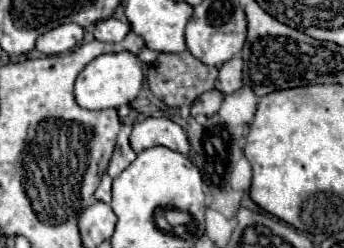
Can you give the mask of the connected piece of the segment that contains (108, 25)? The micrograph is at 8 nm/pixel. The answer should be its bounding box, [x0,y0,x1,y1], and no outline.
[95,17,131,43]

